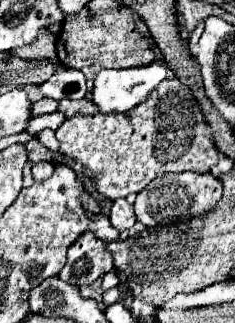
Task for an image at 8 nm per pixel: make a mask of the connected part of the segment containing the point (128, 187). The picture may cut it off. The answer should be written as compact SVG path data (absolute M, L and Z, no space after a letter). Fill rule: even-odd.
M177 77L165 79L151 91L145 103L127 113L75 115L65 119L55 135L61 157L89 169L97 193L111 201L139 193L159 175L183 171L209 173L219 163L219 151L215 149L201 107L189 87Z

